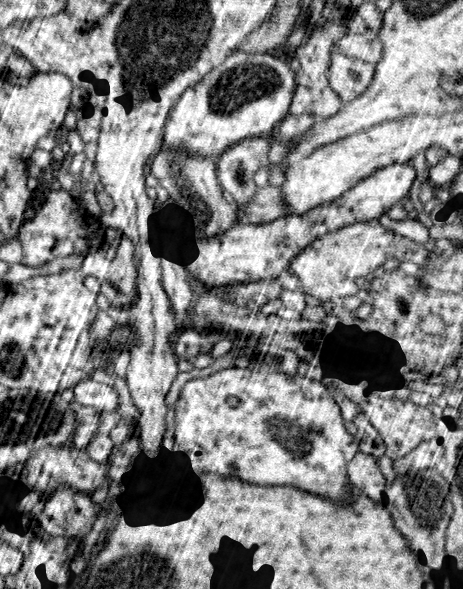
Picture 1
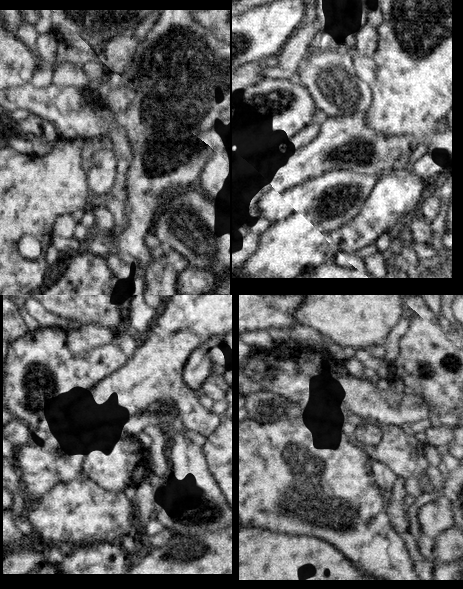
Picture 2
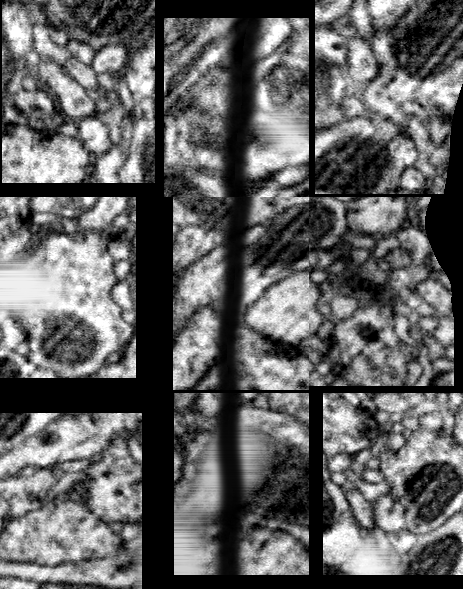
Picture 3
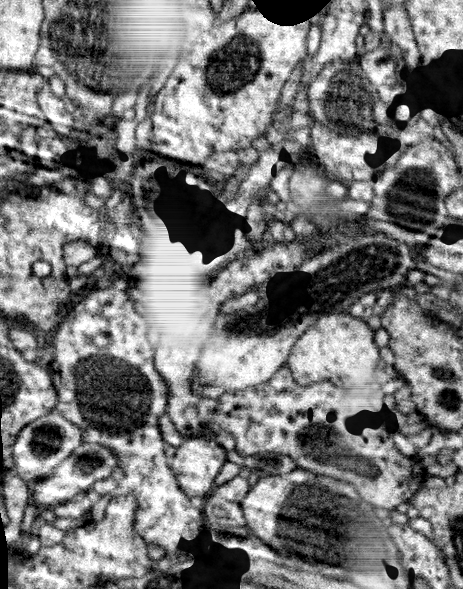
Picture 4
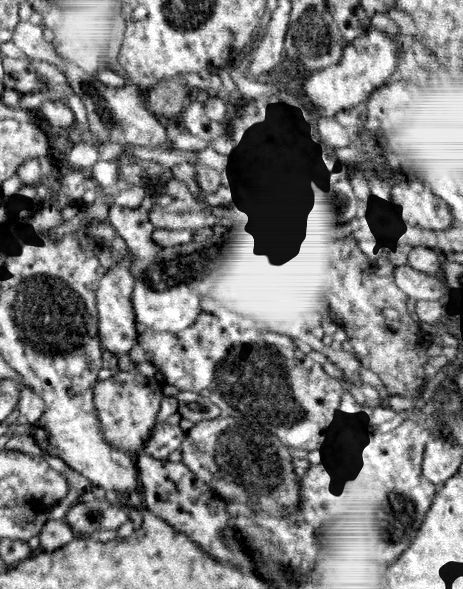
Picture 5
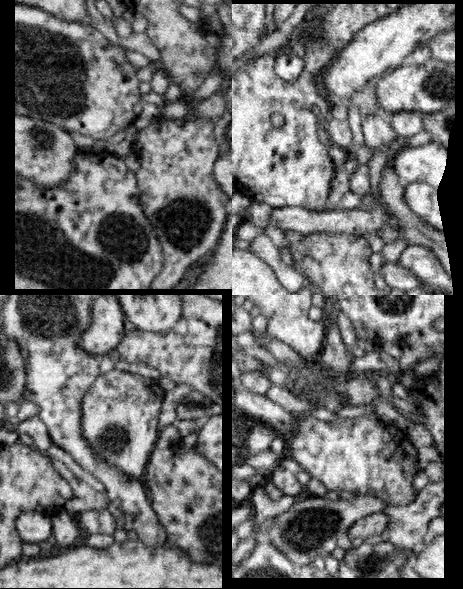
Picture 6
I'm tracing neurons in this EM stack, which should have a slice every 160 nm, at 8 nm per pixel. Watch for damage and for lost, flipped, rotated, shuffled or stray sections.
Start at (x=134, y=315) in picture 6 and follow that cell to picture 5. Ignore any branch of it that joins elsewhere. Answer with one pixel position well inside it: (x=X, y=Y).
(x=169, y=288)

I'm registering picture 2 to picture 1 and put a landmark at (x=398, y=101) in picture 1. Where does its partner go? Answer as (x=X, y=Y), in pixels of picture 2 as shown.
(x=393, y=123)

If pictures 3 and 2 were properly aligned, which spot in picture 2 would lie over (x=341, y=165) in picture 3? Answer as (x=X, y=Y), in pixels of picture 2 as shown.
(x=355, y=145)

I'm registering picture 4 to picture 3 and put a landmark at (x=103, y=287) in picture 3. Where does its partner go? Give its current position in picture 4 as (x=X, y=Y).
(x=140, y=337)

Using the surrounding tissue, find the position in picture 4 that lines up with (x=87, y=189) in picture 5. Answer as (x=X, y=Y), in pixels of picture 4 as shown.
(x=137, y=265)

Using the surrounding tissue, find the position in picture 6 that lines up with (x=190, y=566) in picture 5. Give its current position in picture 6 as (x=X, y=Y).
(x=194, y=560)

